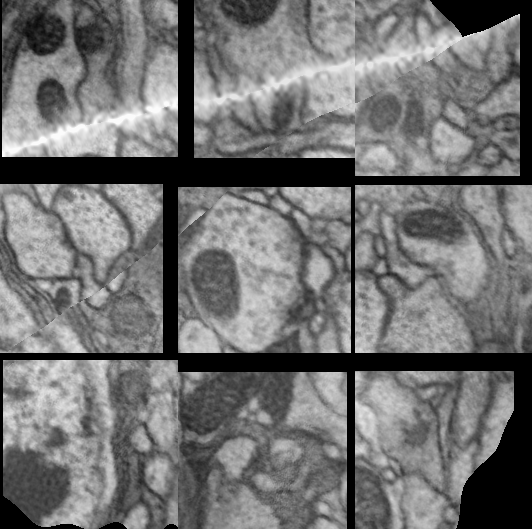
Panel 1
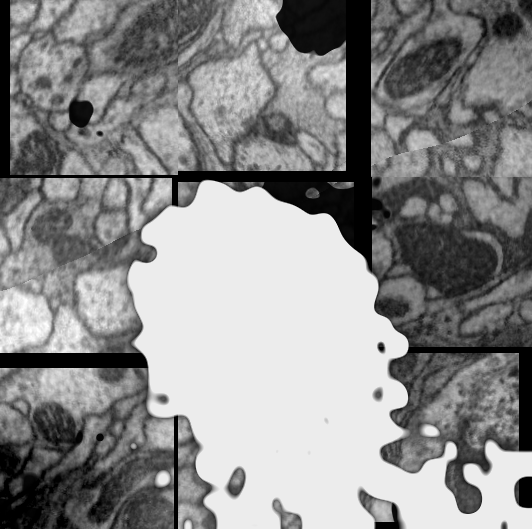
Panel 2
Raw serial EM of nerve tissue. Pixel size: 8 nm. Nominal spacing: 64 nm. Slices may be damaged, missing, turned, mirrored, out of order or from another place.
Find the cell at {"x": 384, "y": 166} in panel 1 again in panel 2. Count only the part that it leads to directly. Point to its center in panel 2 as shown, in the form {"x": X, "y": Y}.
{"x": 116, "y": 196}

